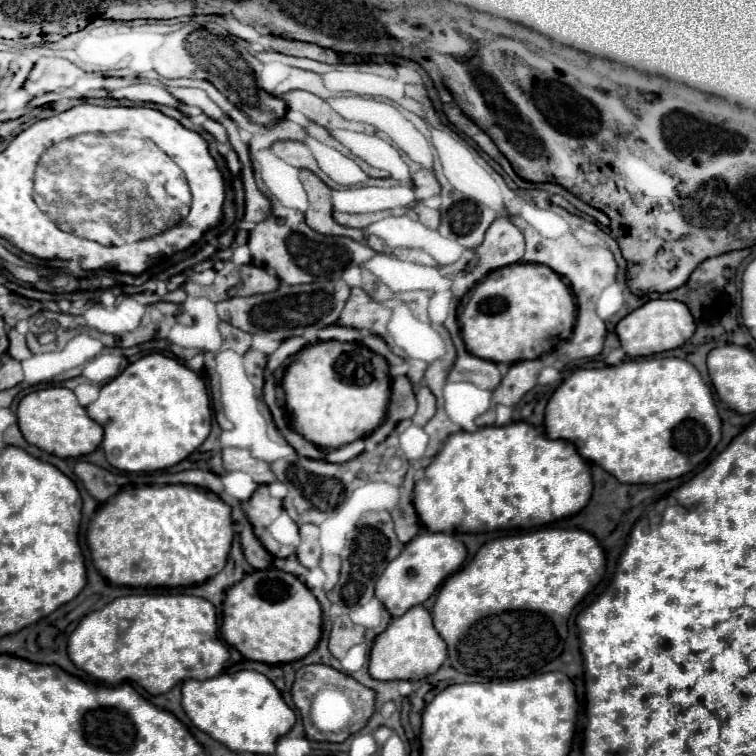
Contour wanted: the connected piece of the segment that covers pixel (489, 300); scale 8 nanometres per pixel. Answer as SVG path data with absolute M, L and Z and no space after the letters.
M514 263L510 267L500 267L488 273L468 295L468 303L460 315L460 325L464 319L464 343L466 349L482 359L494 363L516 363L524 359L538 359L540 355L552 351L560 341L568 339L576 321L576 303L572 289L546 265L536 263Z

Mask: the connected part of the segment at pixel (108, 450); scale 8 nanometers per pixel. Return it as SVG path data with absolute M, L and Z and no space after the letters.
M150 353L128 365L118 377L100 389L100 397L90 403L86 411L104 429L102 449L110 465L128 473L160 471L184 461L206 441L212 423L210 397L204 381L192 369L184 367L174 357L168 357L164 353Z

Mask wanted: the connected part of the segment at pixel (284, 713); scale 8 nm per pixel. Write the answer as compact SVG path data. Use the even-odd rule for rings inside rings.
M258 671L222 673L206 681L188 679L182 685L182 707L200 731L236 753L272 755L278 739L296 723L296 715L286 705L280 691Z

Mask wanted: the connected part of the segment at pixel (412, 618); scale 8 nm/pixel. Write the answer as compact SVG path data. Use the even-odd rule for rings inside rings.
M418 605L406 611L402 617L392 619L386 631L376 637L370 653L370 675L378 681L424 679L428 675L434 675L446 661L446 657L446 643L442 643L442 637L434 631L430 613L422 605Z

